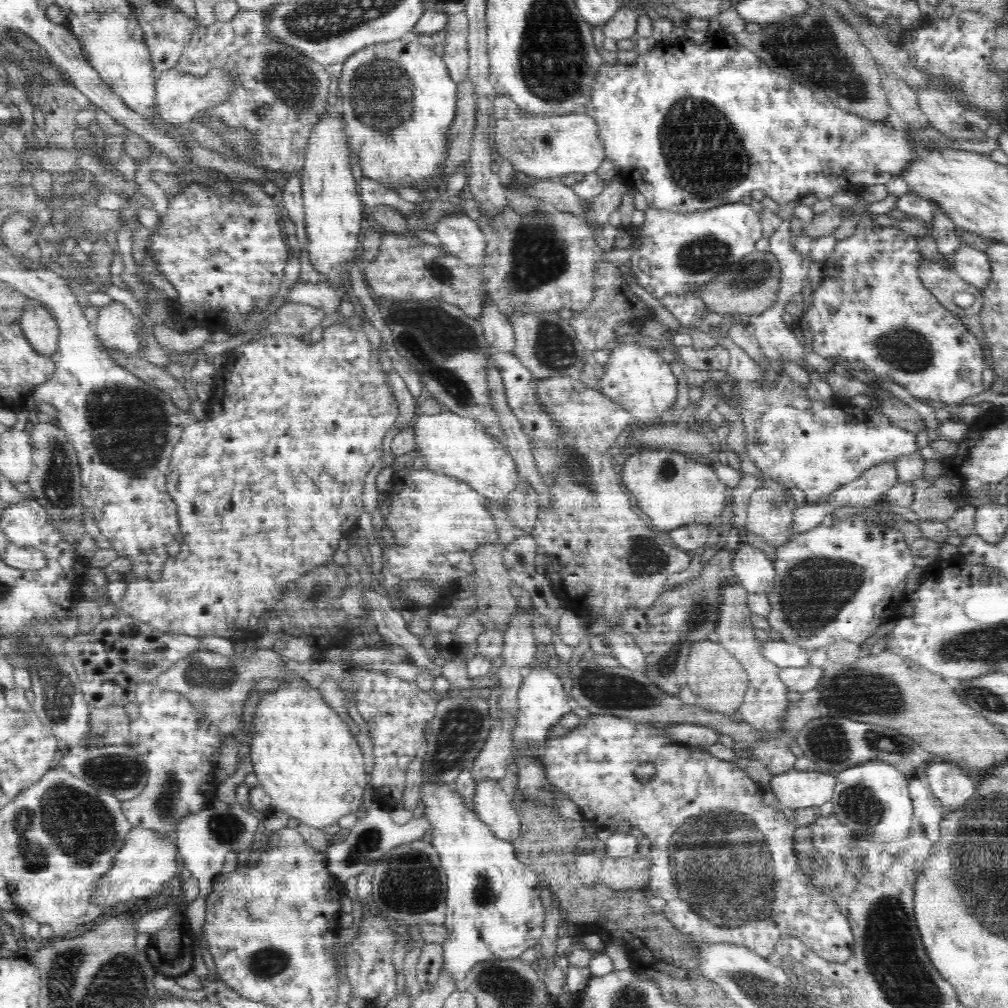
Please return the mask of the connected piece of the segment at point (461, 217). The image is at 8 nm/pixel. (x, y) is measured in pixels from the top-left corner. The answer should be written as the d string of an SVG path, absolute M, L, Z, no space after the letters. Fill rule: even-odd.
M450 213L434 225L433 232L448 253L472 267L483 267L486 239L478 223L465 213Z

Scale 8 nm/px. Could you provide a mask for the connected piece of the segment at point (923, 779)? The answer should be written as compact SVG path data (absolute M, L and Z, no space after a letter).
M922 773L920 778L914 778L908 783L910 798L913 802L914 823L938 824L938 820L943 820L945 814L941 802L931 791L927 777Z

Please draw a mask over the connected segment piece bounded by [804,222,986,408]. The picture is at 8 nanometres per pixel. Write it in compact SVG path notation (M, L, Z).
M859 222L853 236L840 240L835 247L834 252L830 254L828 260L823 263L823 279L819 287L815 290L813 296L808 297L811 301L812 307L808 307L805 313L805 319L810 324L813 330L814 342L810 345L814 353L817 352L820 356L831 360L834 364L841 362L848 366L857 369L868 369L876 375L876 377L884 378L896 382L900 386L906 388L908 393L917 401L925 402L931 400L934 402L941 402L948 404L948 408L963 402L964 400L979 395L986 391L982 383L982 371L984 370L984 351L982 350L981 343L968 330L967 326L962 324L962 320L955 314L952 314L945 306L938 302L938 299L931 294L931 291L924 286L920 280L919 271L916 267L919 265L919 260L923 255L919 252L917 247L916 238L908 236L898 229L896 226L879 226L876 223L864 224Z

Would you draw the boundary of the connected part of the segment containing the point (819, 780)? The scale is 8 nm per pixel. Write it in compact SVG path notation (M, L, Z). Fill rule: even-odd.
M790 769L773 775L766 790L774 792L777 807L788 813L808 806L828 809L836 781L831 772Z

